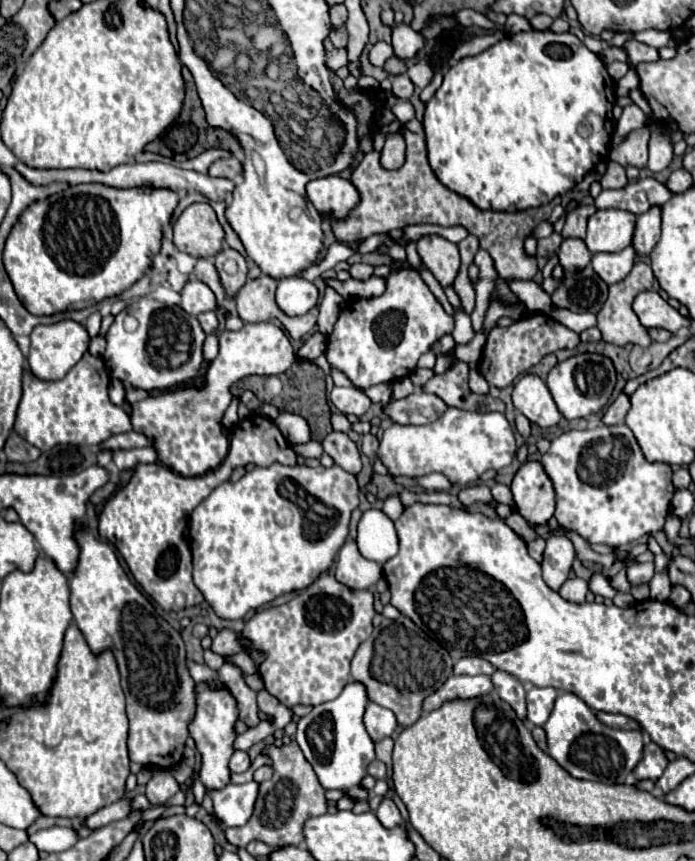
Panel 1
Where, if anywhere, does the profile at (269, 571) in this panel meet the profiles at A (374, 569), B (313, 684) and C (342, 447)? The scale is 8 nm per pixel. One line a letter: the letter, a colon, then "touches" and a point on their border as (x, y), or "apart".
A: touches (337, 553)
B: touches (312, 582)
C: touches (345, 469)

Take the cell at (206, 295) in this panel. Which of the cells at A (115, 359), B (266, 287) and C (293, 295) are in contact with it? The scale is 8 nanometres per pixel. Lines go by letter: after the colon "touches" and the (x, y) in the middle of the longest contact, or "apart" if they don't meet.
A: touches (187, 312)
B: apart
C: apart

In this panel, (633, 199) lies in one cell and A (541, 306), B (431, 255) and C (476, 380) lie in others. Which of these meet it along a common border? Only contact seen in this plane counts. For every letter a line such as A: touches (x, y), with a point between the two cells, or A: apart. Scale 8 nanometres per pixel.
A: apart
B: apart
C: apart

